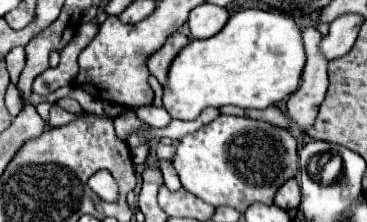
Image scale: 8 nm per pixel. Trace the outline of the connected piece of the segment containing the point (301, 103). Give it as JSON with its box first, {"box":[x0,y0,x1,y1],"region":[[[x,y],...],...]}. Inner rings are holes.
{"box":[288,29,328,129],"region":[[[304,29],[304,47],[308,63],[302,73],[302,83],[296,93],[288,99],[288,117],[300,127],[306,129],[314,123],[318,115],[318,105],[324,101],[328,89],[328,61],[320,53],[320,33],[316,29]]]}

